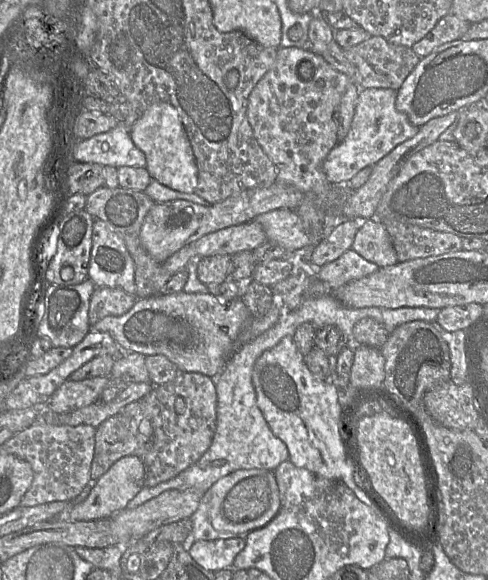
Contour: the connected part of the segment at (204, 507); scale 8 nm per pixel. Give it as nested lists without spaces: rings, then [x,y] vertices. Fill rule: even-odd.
[[[215,482],[202,496],[197,510],[190,517],[193,529],[182,544],[189,552],[190,545],[198,540],[216,540],[240,537],[246,539],[251,530],[245,530],[238,534],[229,532],[229,525],[226,525],[221,513],[222,503],[227,495],[226,484]]]

